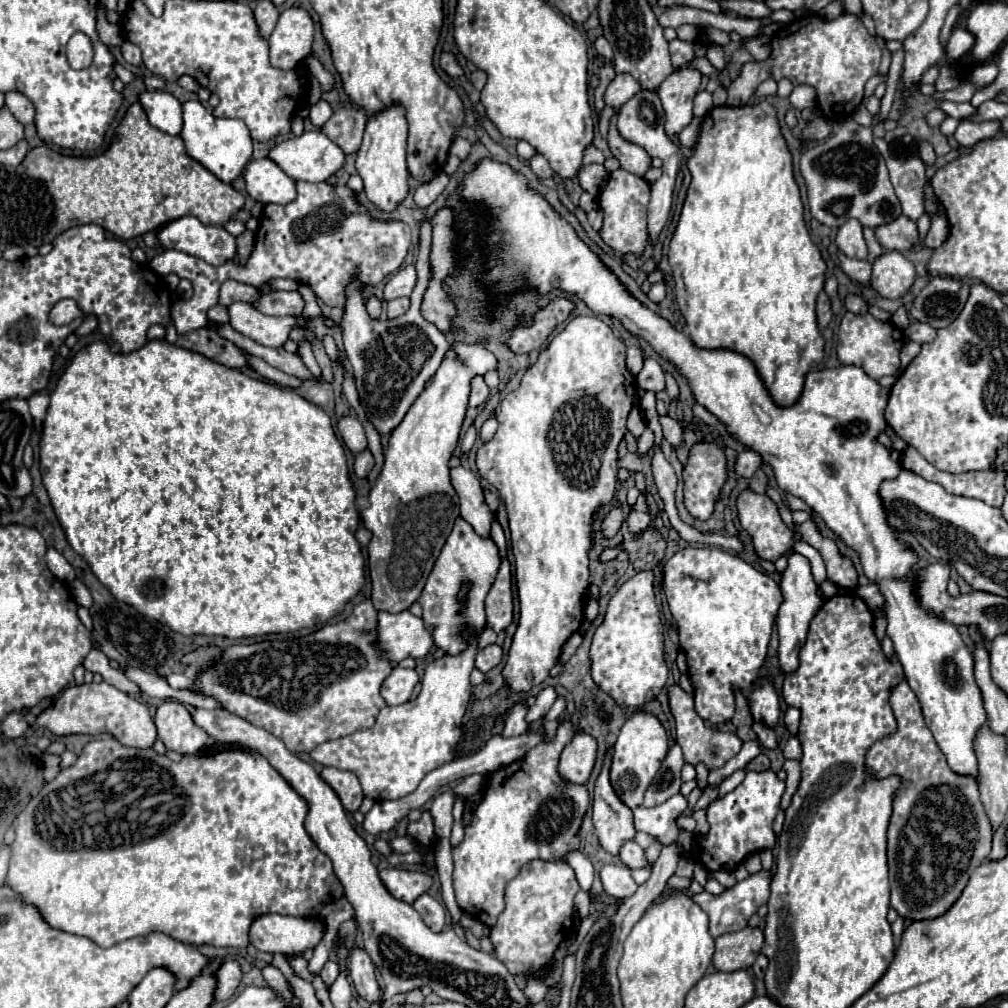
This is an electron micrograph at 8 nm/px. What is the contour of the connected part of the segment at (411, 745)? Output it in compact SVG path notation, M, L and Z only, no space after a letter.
M471 638L467 650L459 656L445 654L433 660L425 668L421 692L415 700L401 706L385 706L373 728L325 742L311 752L311 758L323 766L353 772L363 786L363 794L375 802L397 800L411 794L425 774L455 758L463 716L471 698L469 674L475 668L475 654L477 638Z

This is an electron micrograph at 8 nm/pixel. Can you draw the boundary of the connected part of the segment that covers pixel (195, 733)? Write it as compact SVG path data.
M173 700L163 702L157 708L155 726L157 726L157 734L163 740L165 748L175 750L183 756L197 754L209 738L205 730L195 726L187 708Z

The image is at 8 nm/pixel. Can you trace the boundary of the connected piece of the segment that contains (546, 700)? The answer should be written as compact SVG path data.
M545 686L545 688L543 688L539 694L537 694L537 700L535 700L535 704L529 708L527 722L533 722L533 720L539 720L539 718L543 718L543 716L549 712L551 704L555 702L555 698L557 698L557 692L555 692L555 688L553 688L553 686Z

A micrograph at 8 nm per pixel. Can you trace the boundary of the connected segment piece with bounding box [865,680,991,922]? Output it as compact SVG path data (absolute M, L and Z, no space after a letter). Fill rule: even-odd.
M907 680L893 686L889 704L897 718L893 736L877 740L865 756L865 772L871 778L899 776L901 786L893 794L893 814L887 830L887 858L891 880L891 908L907 920L933 920L945 914L961 896L971 872L991 850L991 826L981 806L973 776L955 774L945 754L925 726L921 706Z

